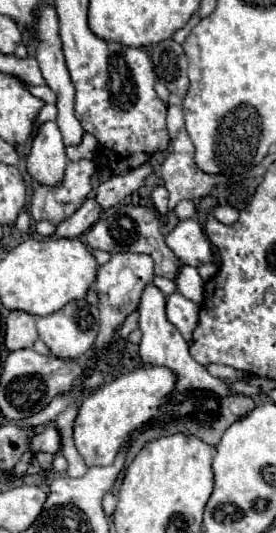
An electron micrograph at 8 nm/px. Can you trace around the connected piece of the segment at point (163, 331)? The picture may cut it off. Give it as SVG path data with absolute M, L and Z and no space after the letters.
M149 283L143 289L143 295L141 295L141 303L139 303L139 329L143 333L143 339L139 343L139 355L141 355L143 363L147 363L147 365L163 365L163 367L169 367L171 371L175 371L175 375L179 379L177 381L177 389L179 391L185 391L189 387L195 387L195 389L213 391L219 397L227 397L231 393L229 385L223 379L211 377L207 373L207 369L203 365L199 365L191 357L187 341L181 337L181 333L175 329L175 325L171 325L167 321L167 315L165 315L165 295L153 283Z

